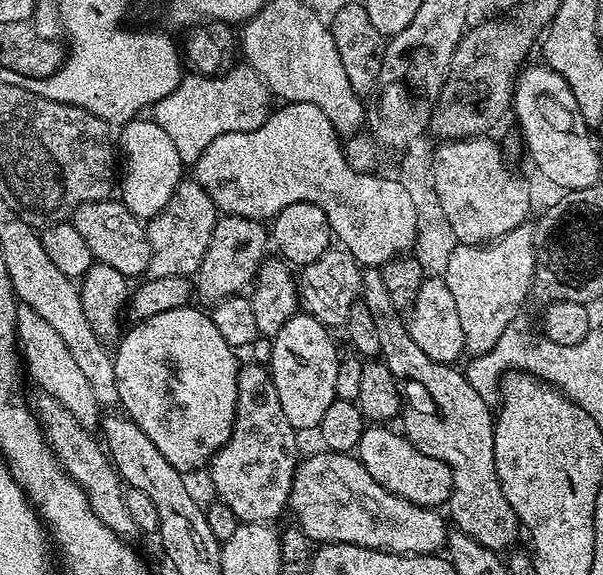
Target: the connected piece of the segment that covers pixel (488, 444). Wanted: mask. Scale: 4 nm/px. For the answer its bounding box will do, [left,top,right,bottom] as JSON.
[361,267,521,554]

